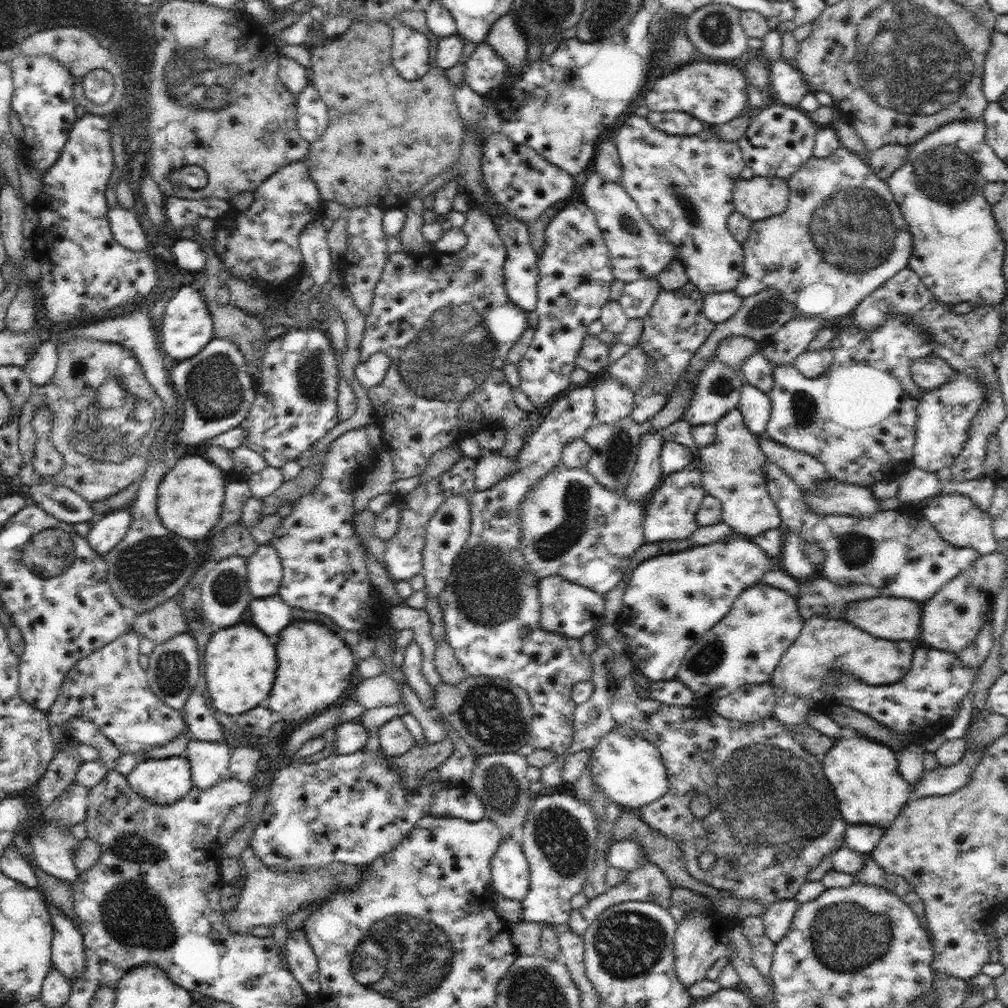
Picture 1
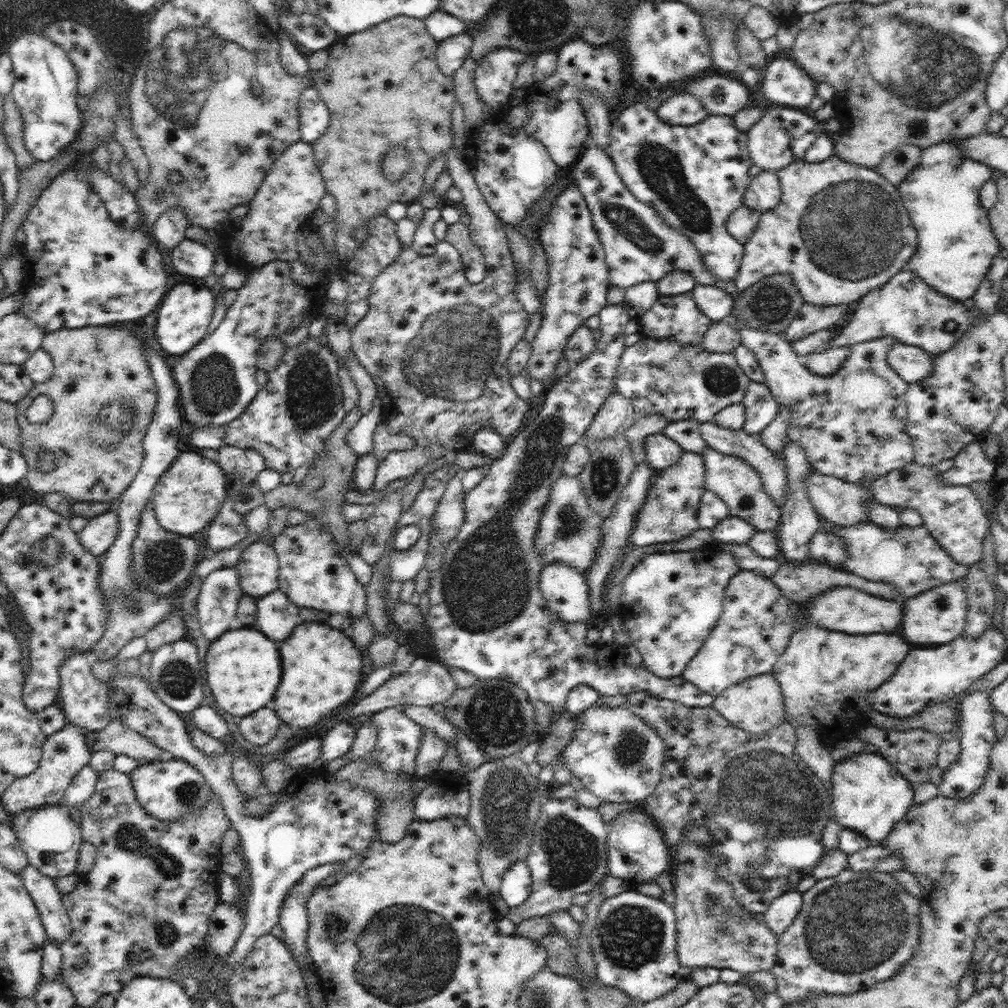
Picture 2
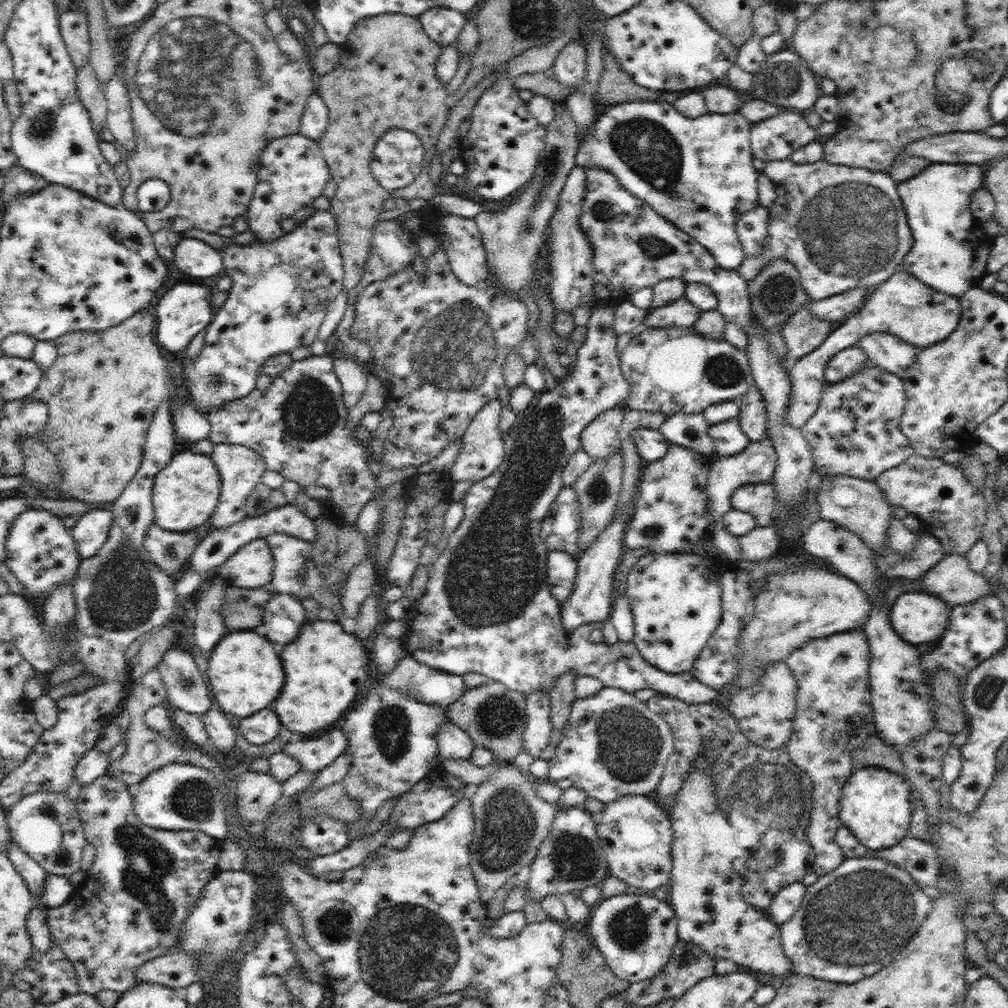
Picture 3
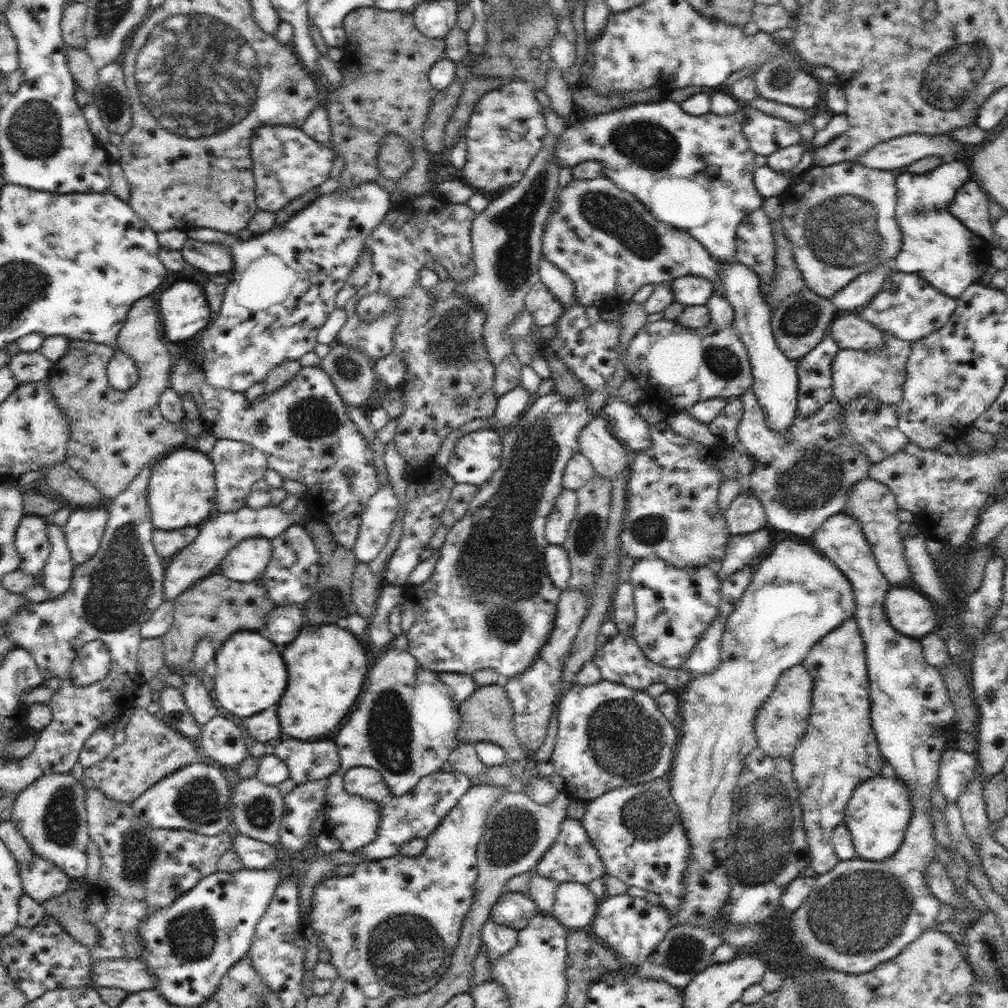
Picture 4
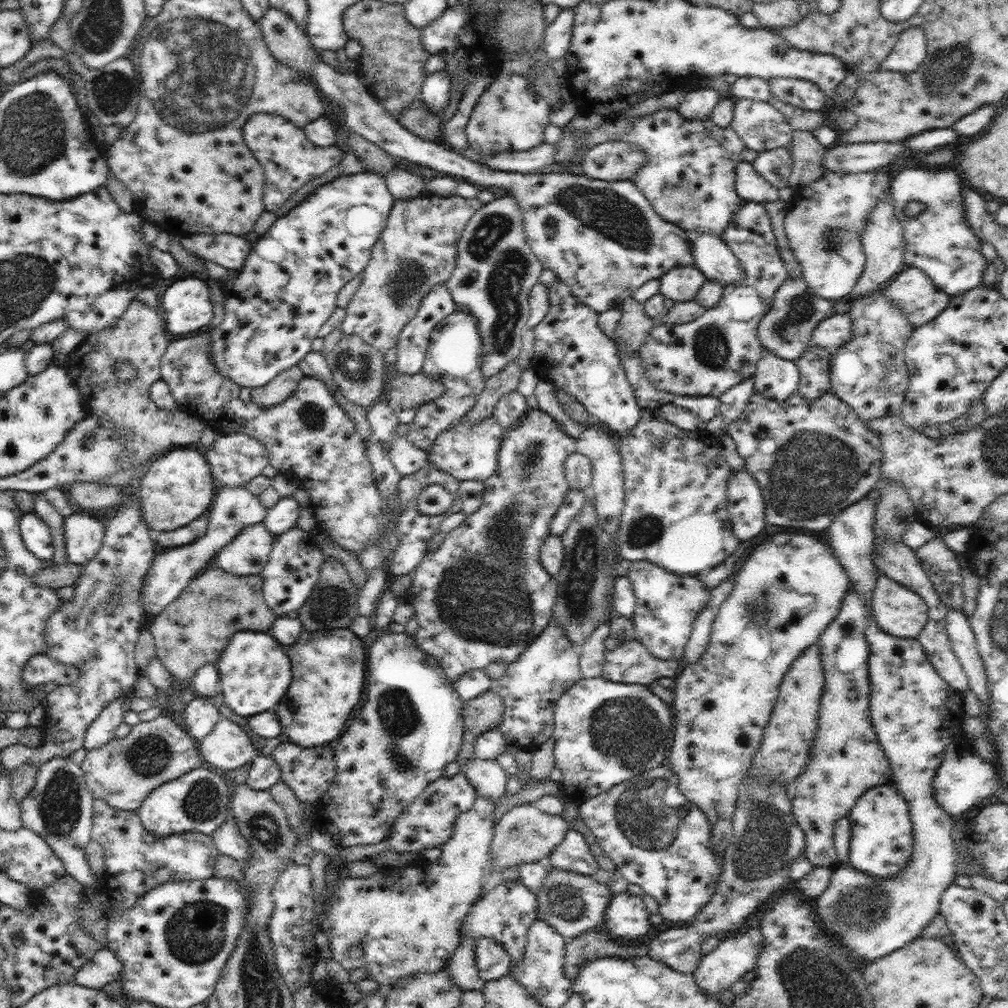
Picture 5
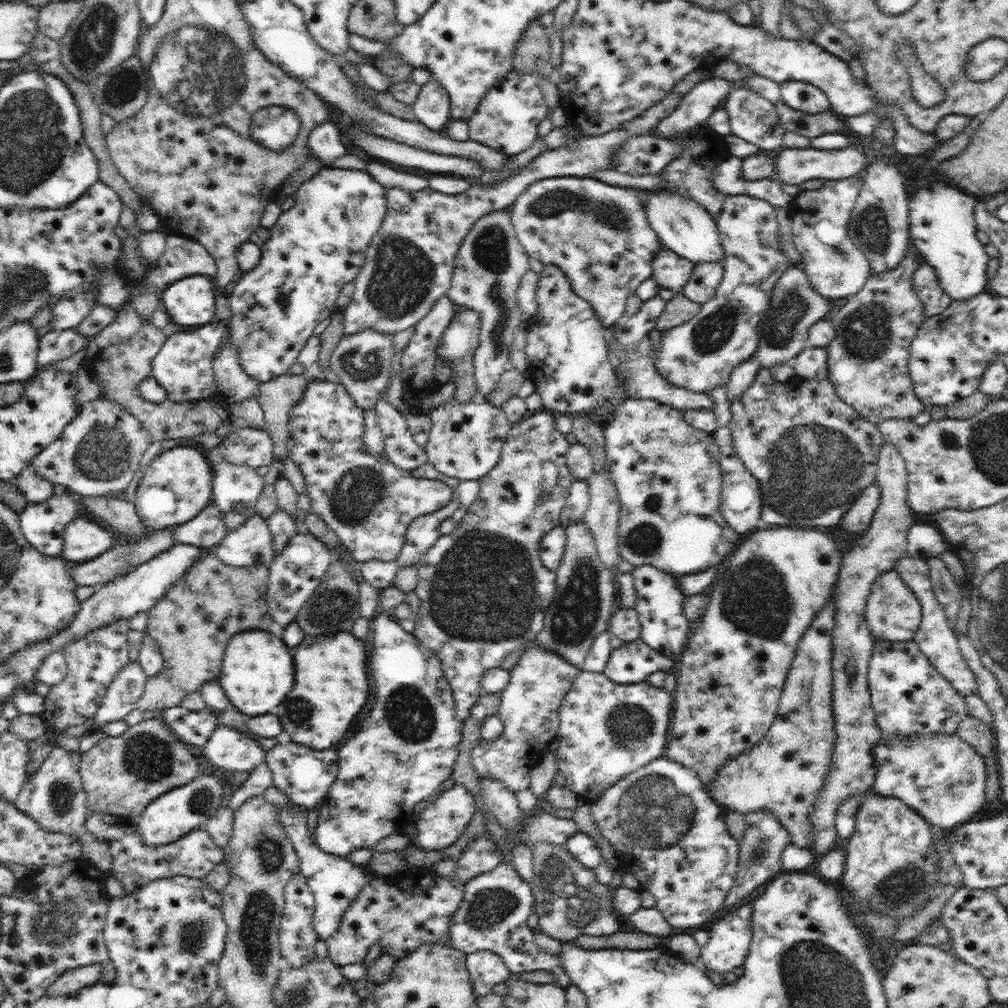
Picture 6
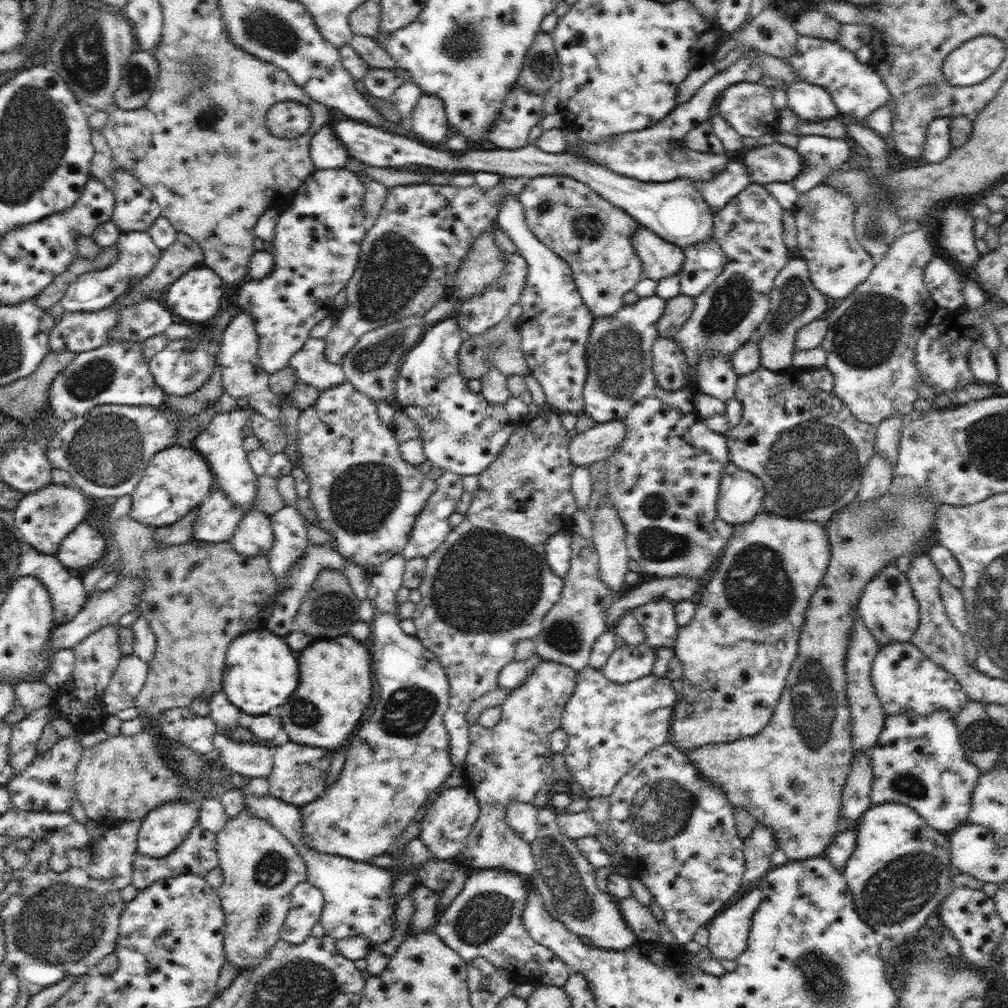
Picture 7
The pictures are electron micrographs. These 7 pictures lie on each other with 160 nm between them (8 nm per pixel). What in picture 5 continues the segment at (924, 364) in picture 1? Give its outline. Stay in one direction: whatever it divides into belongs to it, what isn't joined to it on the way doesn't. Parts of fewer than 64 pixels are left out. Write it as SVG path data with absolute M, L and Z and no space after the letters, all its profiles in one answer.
M850 313L831 315L814 329L812 344L834 353L853 337L853 322Z

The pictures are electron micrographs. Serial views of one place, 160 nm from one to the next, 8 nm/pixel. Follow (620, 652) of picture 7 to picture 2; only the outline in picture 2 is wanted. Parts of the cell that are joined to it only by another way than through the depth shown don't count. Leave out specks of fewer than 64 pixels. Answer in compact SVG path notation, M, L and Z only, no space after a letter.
M621 303L615 305L606 305L598 314L600 317L600 330L602 335L596 341L594 350L590 357L582 360L580 363L572 364L572 368L568 374L564 377L560 377L545 392L545 402L540 413L528 426L522 427L511 439L508 439L508 445L506 446L502 456L498 460L494 461L494 464L490 464L489 471L483 476L482 482L478 483L474 489L466 493L464 497L464 509L465 509L465 523L460 527L460 532L450 541L449 547L445 552L445 557L442 566L439 568L440 572L436 575L430 576L429 582L431 587L429 588L428 596L430 600L430 606L428 607L427 614L424 614L424 626L422 630L411 633L410 642L416 642L422 640L424 633L430 638L430 644L436 648L436 656L438 660L448 667L462 668L467 670L476 676L478 679L507 679L512 681L515 685L520 686L522 690L526 691L527 699L534 705L535 708L535 722L537 722L536 731L542 736L546 735L552 726L553 720L557 714L561 714L567 706L568 693L575 687L581 684L587 684L598 691L601 697L614 696L614 695L630 695L636 691L645 691L650 695L657 698L668 700L679 700L684 706L694 707L710 707L713 706L714 697L702 692L696 685L688 682L682 675L672 678L660 678L656 674L652 674L643 663L640 666L632 666L626 659L618 661L618 664L613 668L609 668L610 665L602 664L598 660L598 654L596 654L596 648L586 643L588 627L584 622L564 622L561 618L558 618L550 607L546 604L541 590L539 589L539 578L541 575L542 567L544 566L542 557L535 550L535 534L538 530L539 520L544 508L546 508L546 502L550 500L550 492L552 485L557 478L560 478L563 474L563 466L567 457L567 452L570 446L578 442L583 441L584 433L588 431L592 421L598 412L598 409L606 398L616 391L616 370L619 366L620 359L624 353L624 327L631 320L631 316L626 312L626 309Z

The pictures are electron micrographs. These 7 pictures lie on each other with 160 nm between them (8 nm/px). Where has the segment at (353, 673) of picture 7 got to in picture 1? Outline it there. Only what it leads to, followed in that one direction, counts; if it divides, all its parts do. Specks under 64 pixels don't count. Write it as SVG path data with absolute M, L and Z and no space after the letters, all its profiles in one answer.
M296 622L296 624L286 626L280 632L280 640L276 642L276 650L278 650L278 672L276 672L274 688L270 692L268 706L270 706L270 710L280 712L284 716L284 720L306 722L306 720L322 714L328 706L334 706L334 702L344 696L344 692L350 684L350 672L356 668L356 664L354 664L355 660L350 648L344 644L344 640L336 632L332 632L324 624Z

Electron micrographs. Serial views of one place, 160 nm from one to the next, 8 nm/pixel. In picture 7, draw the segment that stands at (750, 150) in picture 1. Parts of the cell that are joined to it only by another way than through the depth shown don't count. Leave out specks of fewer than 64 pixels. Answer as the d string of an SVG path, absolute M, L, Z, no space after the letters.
M736 82L720 94L714 107L740 136L760 138L764 134L775 135L780 130L779 110L774 106L773 89L754 82Z

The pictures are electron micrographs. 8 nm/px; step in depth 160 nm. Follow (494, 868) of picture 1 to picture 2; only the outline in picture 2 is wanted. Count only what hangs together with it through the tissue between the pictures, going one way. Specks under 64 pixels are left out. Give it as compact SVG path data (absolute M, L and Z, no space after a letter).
M525 860L514 862L504 874L498 894L508 907L520 907L530 896L531 885L531 873Z

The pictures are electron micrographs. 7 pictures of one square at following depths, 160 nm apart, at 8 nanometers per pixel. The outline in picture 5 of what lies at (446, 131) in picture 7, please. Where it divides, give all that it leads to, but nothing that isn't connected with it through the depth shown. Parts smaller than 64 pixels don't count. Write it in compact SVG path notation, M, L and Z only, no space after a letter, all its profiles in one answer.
M441 70L425 78L418 97L429 106L433 113L442 116L449 102L450 88L452 88L451 76L445 70Z

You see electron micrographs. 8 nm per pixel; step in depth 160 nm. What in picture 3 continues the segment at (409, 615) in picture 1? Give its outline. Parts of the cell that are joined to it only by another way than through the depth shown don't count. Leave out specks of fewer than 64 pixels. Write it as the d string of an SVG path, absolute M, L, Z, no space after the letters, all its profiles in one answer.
M407 655L385 676L383 684L391 686L394 690L405 690L420 702L446 707L468 690L463 675L423 665Z

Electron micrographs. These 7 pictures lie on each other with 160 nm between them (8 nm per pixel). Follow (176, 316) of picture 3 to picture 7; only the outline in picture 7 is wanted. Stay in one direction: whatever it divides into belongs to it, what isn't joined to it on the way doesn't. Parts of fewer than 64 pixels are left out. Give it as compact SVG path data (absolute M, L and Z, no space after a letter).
M202 264L185 272L164 294L163 303L175 314L192 322L206 322L220 314L225 284Z

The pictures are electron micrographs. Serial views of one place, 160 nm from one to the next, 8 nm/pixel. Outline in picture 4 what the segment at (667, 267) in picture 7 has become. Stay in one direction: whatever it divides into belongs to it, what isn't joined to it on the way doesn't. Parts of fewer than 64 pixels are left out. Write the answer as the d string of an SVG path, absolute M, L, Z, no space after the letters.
M682 276L670 282L674 300L684 303L685 306L706 305L707 300L713 295L714 285L701 276Z

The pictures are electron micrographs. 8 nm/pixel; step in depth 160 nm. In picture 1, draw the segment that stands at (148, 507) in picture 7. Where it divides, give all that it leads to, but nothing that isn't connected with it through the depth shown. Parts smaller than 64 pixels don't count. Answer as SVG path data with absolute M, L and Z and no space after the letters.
M200 455L181 457L158 486L157 513L164 526L188 540L207 538L212 526L220 520L225 488L230 479L228 474Z

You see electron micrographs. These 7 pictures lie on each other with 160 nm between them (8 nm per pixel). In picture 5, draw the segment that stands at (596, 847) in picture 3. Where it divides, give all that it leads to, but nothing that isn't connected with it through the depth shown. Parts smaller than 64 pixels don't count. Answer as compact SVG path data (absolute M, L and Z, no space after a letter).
M572 827L567 830L563 842L546 858L545 864L558 871L571 871L586 876L594 876L599 870L598 862L594 860L584 836Z

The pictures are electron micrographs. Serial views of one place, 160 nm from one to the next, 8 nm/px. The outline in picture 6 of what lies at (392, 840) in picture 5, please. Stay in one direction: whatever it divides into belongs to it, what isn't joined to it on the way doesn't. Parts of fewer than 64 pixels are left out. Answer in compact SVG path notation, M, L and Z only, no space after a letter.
M461 784L441 791L436 799L429 802L419 818L415 820L415 845L425 851L440 851L454 845L462 836L472 816L477 812L474 795Z

